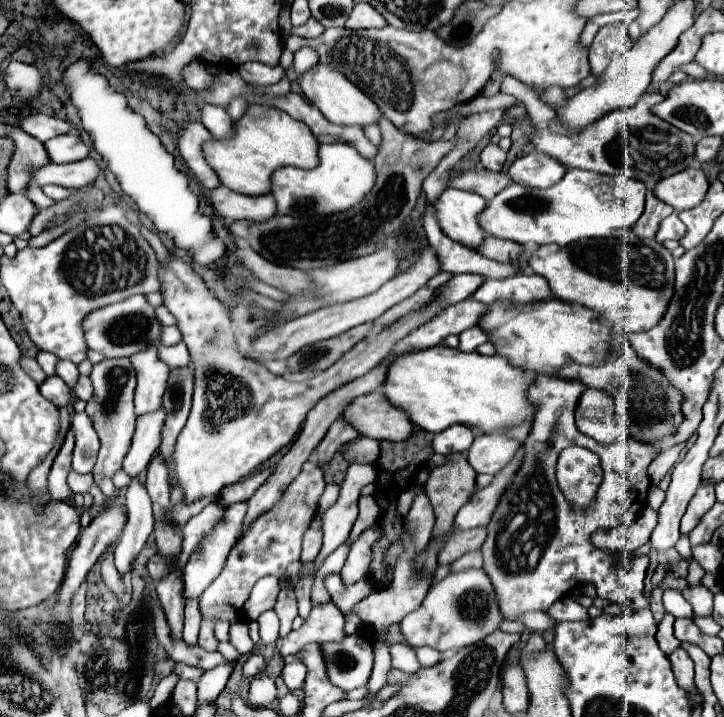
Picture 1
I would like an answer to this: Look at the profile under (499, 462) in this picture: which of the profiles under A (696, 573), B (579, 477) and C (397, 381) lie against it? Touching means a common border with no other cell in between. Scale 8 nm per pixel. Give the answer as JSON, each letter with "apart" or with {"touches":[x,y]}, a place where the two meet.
{"A":"apart","B":"apart","C":{"touches":[487,433]}}

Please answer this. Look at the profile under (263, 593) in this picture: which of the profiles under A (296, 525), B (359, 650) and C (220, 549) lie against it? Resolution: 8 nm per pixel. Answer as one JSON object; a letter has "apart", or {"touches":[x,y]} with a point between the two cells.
{"A":{"touches":[253,587]},"B":"apart","C":"apart"}

